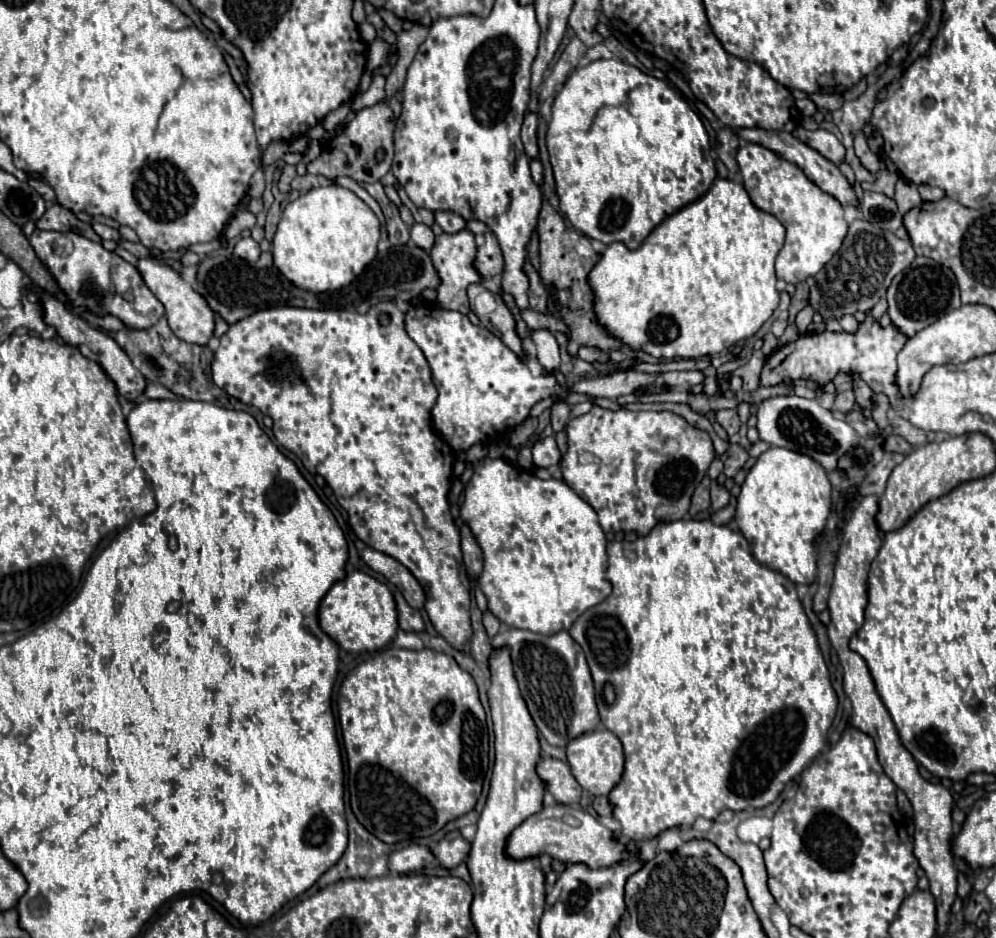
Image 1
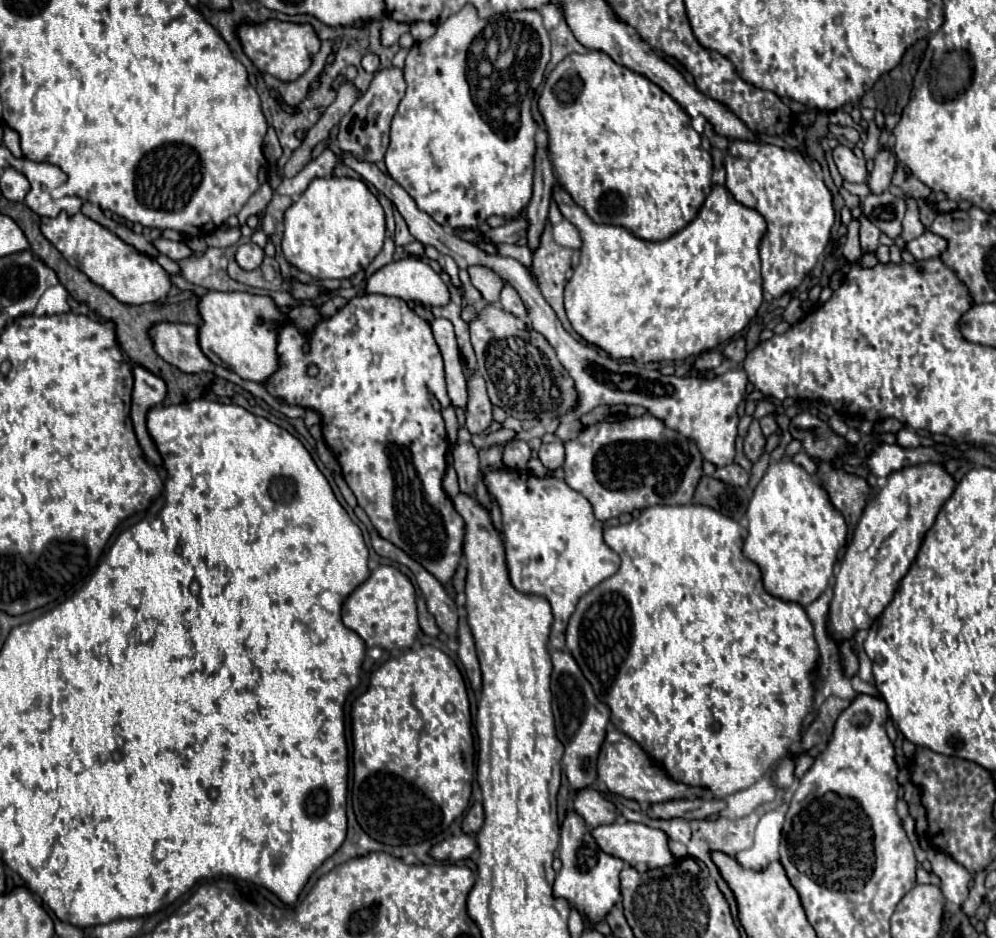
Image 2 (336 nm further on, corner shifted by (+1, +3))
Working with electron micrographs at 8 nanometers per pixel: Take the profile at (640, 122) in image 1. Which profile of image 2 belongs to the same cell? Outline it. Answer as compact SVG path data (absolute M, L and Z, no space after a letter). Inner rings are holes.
M587 51L587 53L571 53L567 55L545 79L543 93L539 97L539 113L543 115L547 135L549 135L549 157L557 175L559 185L573 197L577 205L585 209L585 213L595 221L595 223L611 223L629 229L633 235L647 239L647 241L663 241L669 239L673 233L681 231L695 215L699 213L699 207L703 205L703 199L711 193L711 155L701 147L701 137L699 133L691 127L691 117L687 111L671 99L661 87L651 83L647 77L615 63L607 53L603 51Z

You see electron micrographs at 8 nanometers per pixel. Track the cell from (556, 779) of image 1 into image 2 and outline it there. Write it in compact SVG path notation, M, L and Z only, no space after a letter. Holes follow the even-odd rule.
M583 789L575 793L573 797L573 807L575 811L587 821L589 827L599 827L599 825L609 825L619 819L617 807L601 797L595 789Z

